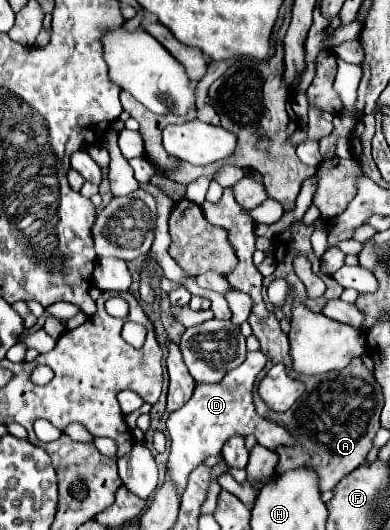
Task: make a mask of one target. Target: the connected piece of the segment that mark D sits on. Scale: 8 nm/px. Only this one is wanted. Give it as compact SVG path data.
M248 352L248 358L234 370L230 370L222 382L216 384L200 384L196 382L192 398L178 410L174 410L168 420L168 434L170 434L170 460L168 460L168 472L174 484L178 486L178 494L184 492L188 474L202 464L208 456L218 456L222 446L232 436L256 436L258 444L266 446L268 450L276 450L278 446L294 446L294 438L290 438L290 432L262 416L256 414L254 402L252 402L252 384L258 376L258 372L266 366L268 358L264 352Z

